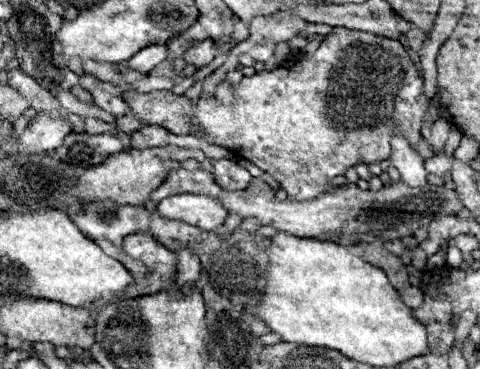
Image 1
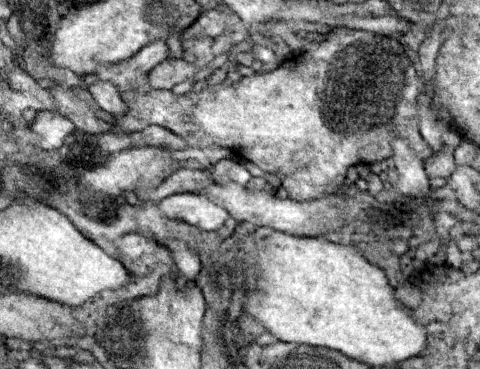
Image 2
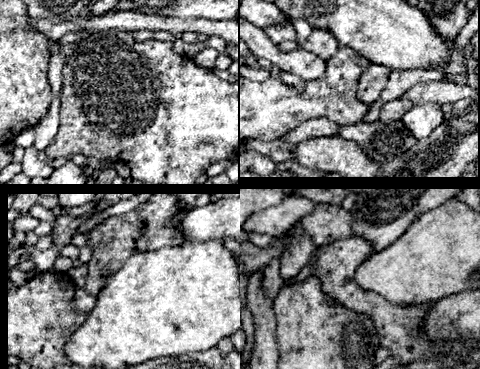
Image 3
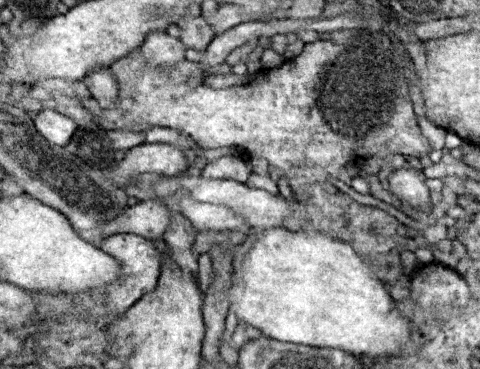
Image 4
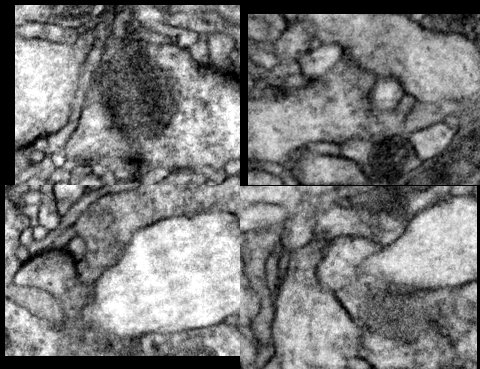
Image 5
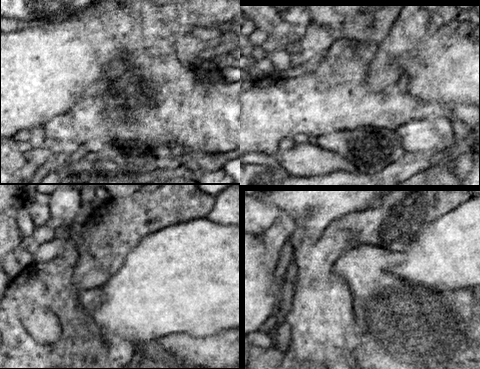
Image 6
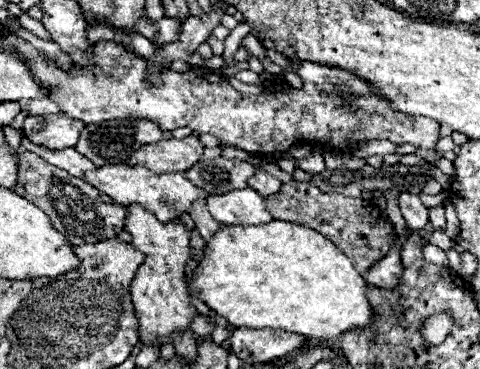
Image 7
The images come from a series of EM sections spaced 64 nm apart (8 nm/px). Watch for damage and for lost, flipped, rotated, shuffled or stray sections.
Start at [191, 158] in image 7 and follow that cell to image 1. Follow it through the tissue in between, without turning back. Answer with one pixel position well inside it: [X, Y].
[26, 184]

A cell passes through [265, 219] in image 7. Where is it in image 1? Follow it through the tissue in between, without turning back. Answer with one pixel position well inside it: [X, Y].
[201, 211]

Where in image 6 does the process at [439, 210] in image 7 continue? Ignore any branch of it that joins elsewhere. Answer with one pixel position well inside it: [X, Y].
[41, 214]

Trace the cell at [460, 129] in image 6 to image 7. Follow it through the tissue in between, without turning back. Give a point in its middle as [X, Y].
[12, 136]

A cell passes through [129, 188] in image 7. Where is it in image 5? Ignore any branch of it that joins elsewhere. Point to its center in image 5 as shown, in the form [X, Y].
[304, 196]

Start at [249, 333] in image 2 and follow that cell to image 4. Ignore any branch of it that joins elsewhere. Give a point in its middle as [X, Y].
[240, 337]

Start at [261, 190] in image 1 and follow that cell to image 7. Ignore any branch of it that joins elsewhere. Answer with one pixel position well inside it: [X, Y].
[264, 185]

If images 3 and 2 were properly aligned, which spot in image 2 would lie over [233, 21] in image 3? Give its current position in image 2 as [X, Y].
[243, 22]

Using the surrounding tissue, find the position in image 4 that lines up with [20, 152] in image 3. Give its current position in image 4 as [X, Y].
[456, 153]

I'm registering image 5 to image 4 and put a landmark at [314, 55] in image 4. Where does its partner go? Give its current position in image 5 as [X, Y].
[179, 60]

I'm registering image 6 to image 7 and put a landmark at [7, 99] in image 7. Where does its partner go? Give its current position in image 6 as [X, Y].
[471, 105]

